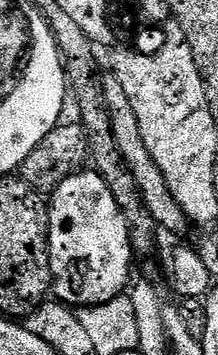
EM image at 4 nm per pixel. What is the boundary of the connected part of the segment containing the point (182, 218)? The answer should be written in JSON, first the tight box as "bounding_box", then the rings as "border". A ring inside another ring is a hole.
{"bounding_box":[102,72,188,232],"border":[[[108,72],[103,75],[102,84],[104,86],[107,108],[111,114],[117,148],[120,150],[125,164],[127,164],[129,170],[134,174],[134,179],[139,186],[140,195],[144,200],[145,206],[147,206],[147,210],[149,210],[149,214],[153,216],[157,227],[160,227],[163,231],[166,229],[178,232],[184,229],[185,226],[188,226],[187,216],[182,208],[178,206],[178,202],[173,197],[173,194],[170,193],[162,170],[158,168],[158,164],[154,162],[154,158],[150,157],[150,152],[146,148],[144,140],[142,140],[137,114],[130,103],[130,98],[127,97],[126,90],[122,87],[122,82],[118,80],[116,75]]]}

